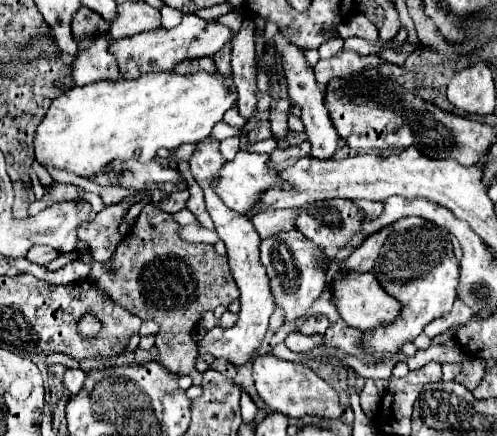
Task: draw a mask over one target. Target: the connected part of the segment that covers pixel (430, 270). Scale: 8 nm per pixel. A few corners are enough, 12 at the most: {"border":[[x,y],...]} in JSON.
{"border":[[402,218],[376,266],[400,304],[360,348],[386,360],[450,312],[458,260],[448,230]]}

